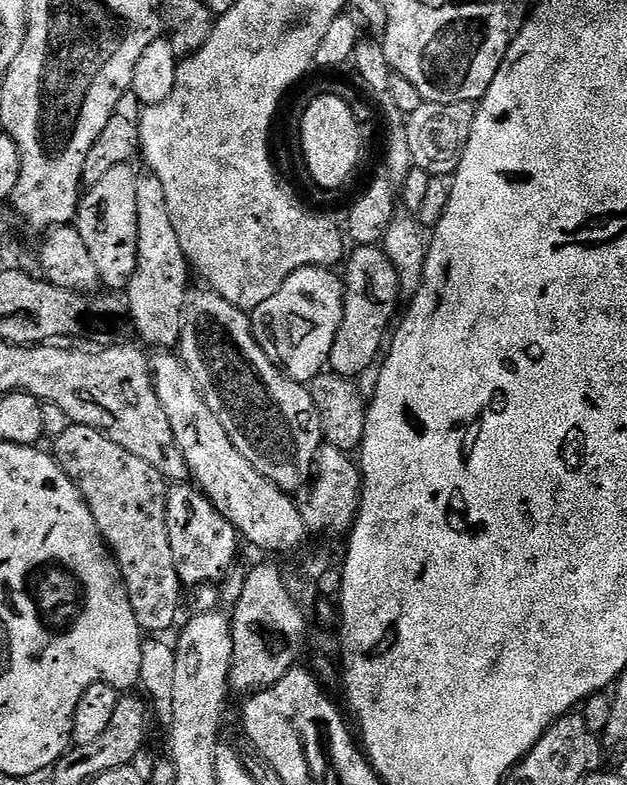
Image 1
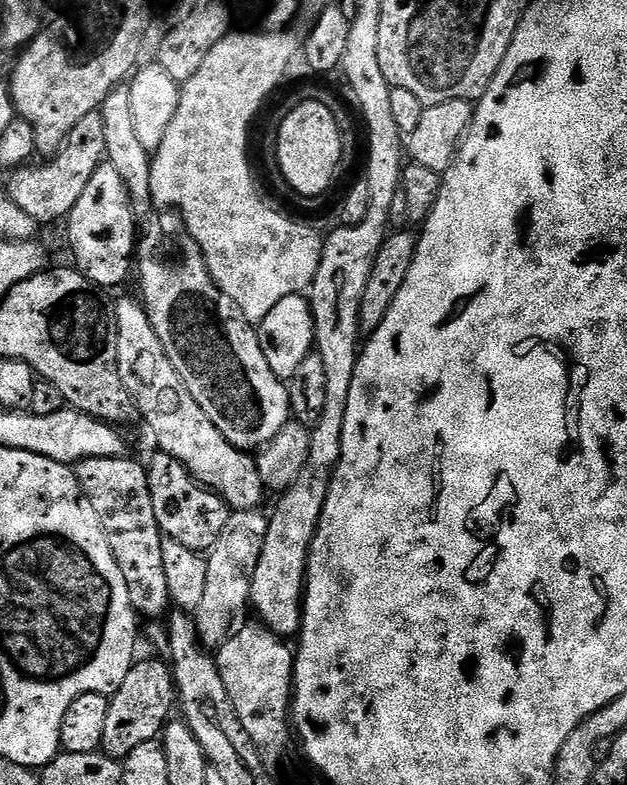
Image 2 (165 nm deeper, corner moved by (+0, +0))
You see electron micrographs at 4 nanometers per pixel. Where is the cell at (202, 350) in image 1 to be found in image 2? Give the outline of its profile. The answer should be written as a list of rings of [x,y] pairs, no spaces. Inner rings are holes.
[[[160,210],[148,222],[142,228],[138,276],[140,272],[140,284],[144,287],[142,303],[154,326],[154,334],[158,334],[182,382],[190,394],[194,394],[194,402],[206,410],[206,418],[210,418],[210,422],[222,430],[222,434],[235,448],[259,450],[269,444],[293,419],[288,385],[274,374],[274,370],[270,370],[270,362],[266,362],[266,354],[262,354],[257,329],[240,315],[238,306],[234,306],[234,302],[230,302],[230,298],[226,298],[226,294],[222,294],[214,282],[202,250],[186,231],[186,222],[179,212]]]

